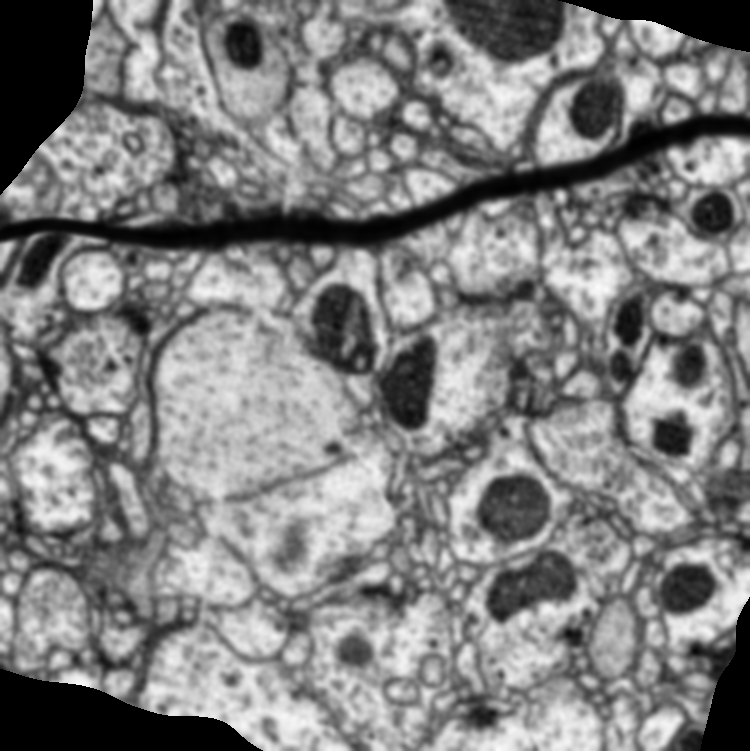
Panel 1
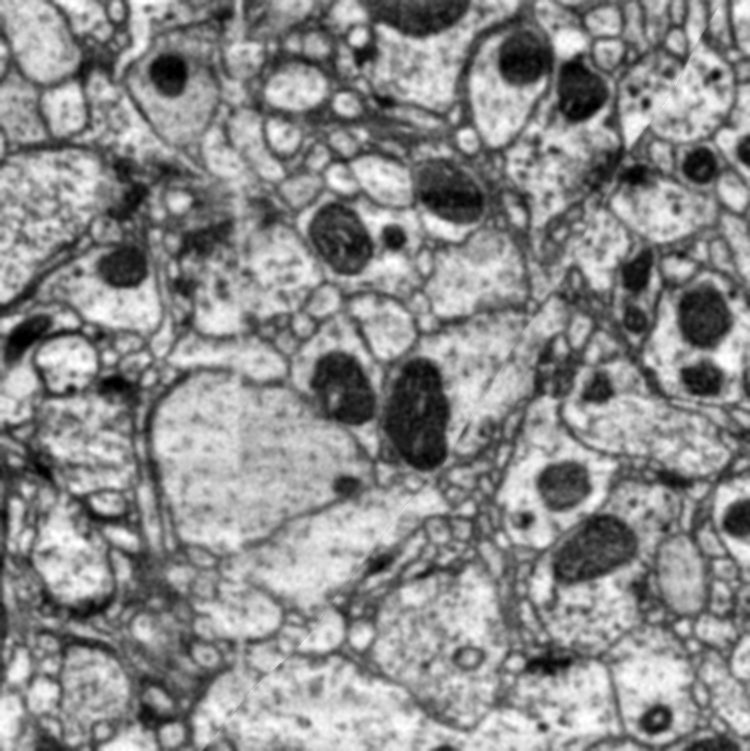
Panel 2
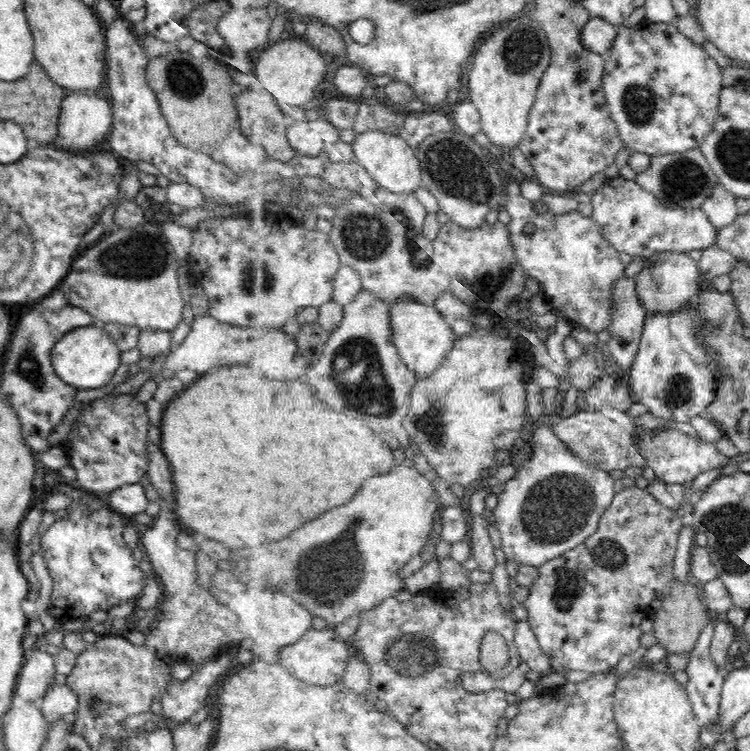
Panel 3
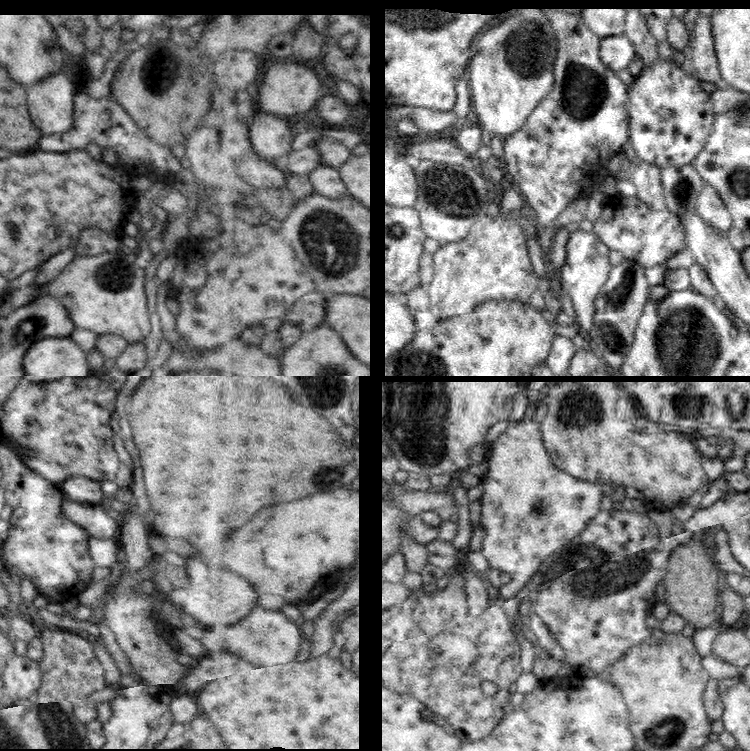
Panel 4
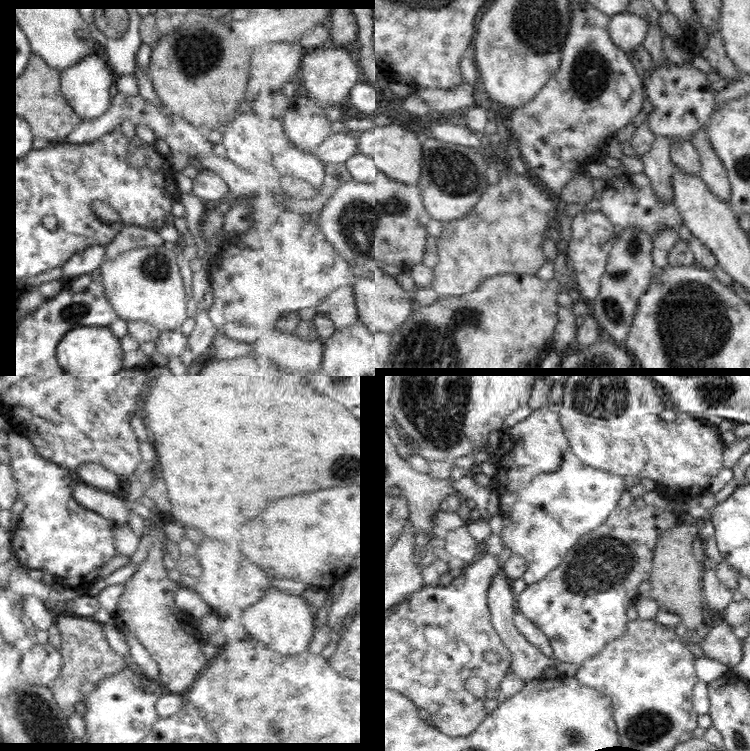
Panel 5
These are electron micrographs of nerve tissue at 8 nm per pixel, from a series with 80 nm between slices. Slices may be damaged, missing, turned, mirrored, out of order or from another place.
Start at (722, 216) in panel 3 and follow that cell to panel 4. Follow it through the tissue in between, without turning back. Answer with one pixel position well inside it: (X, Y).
(711, 207)

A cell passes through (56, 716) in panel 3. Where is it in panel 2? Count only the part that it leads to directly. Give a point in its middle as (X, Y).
(42, 695)

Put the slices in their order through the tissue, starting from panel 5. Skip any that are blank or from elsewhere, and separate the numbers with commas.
5, 4, 2, 1, 3

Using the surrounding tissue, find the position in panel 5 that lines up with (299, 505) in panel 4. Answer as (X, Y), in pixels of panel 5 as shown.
(316, 495)

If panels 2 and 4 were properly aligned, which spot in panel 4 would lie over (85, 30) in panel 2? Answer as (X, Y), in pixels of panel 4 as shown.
(73, 35)

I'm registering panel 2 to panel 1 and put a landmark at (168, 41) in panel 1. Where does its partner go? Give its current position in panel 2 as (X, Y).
(94, 97)

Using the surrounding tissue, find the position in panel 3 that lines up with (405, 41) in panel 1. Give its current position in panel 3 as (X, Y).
(324, 17)

